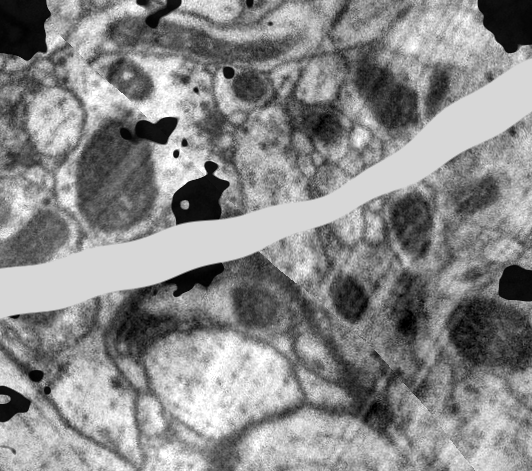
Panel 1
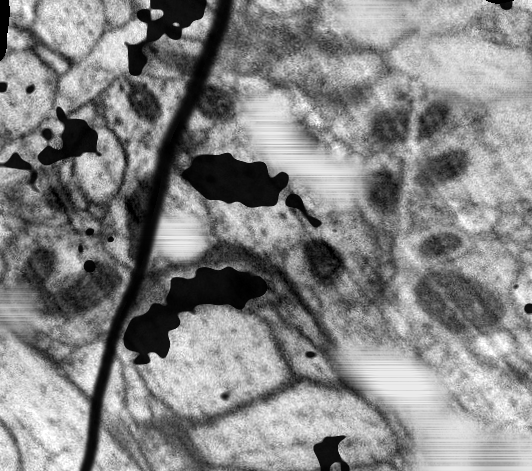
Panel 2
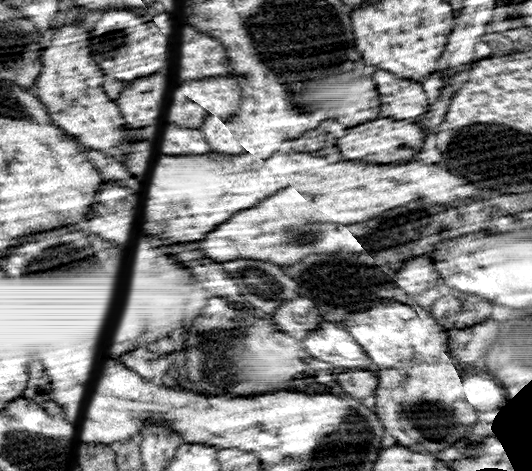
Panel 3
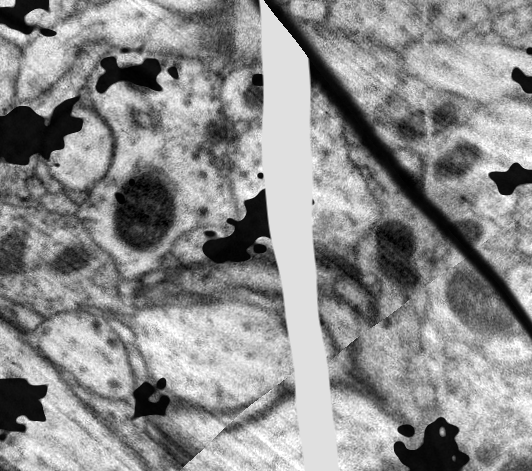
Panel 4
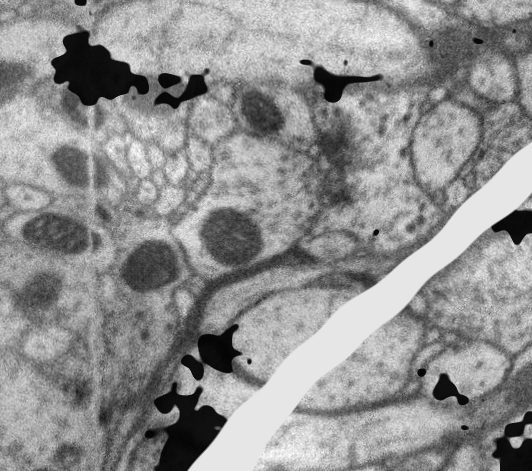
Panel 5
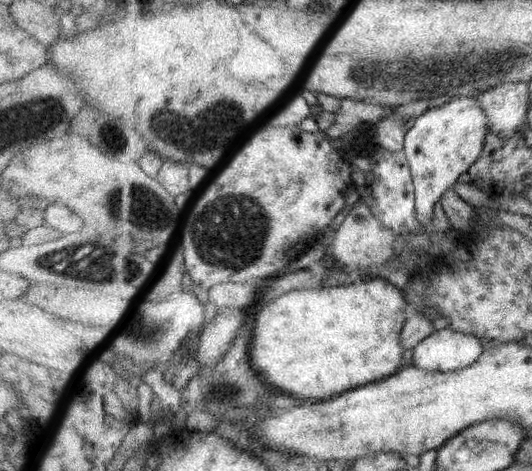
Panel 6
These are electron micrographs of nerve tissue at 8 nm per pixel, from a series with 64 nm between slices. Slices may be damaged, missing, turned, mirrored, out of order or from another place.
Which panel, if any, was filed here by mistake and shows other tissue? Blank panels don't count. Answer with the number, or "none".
3

